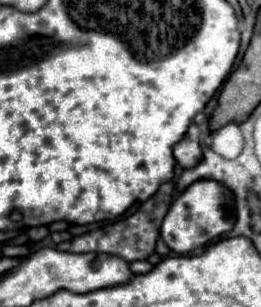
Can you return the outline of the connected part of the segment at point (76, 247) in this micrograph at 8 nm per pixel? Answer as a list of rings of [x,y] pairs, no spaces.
[[[167,181],[167,183],[163,183],[163,185],[159,187],[159,191],[157,191],[149,201],[145,201],[133,215],[123,217],[123,219],[115,221],[115,223],[109,223],[109,225],[105,225],[105,227],[101,227],[101,229],[89,231],[89,233],[85,233],[85,235],[75,237],[75,239],[71,239],[71,241],[67,241],[67,243],[61,243],[61,245],[57,245],[57,247],[63,249],[63,251],[71,251],[71,253],[89,253],[89,251],[99,253],[99,251],[103,251],[103,253],[117,255],[117,257],[125,259],[127,263],[147,259],[149,255],[155,253],[155,243],[157,243],[157,237],[159,237],[161,221],[163,221],[163,217],[165,217],[169,205],[171,205],[171,193],[173,193],[173,183]]]

